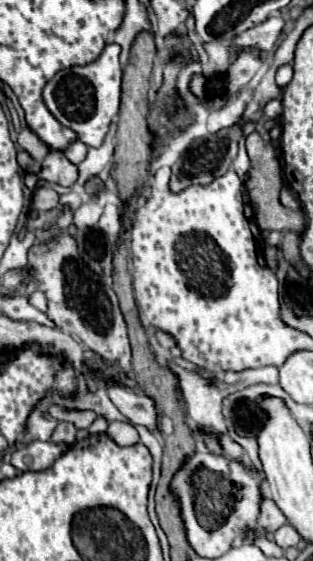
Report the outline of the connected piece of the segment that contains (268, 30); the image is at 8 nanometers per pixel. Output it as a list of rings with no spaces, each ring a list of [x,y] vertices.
[[[270,16],[268,20],[264,20],[262,24],[258,24],[256,28],[250,28],[248,32],[240,34],[234,38],[236,46],[244,46],[244,48],[256,48],[256,50],[266,50],[274,48],[276,40],[280,38],[282,30],[284,30],[284,18],[280,16]]]

